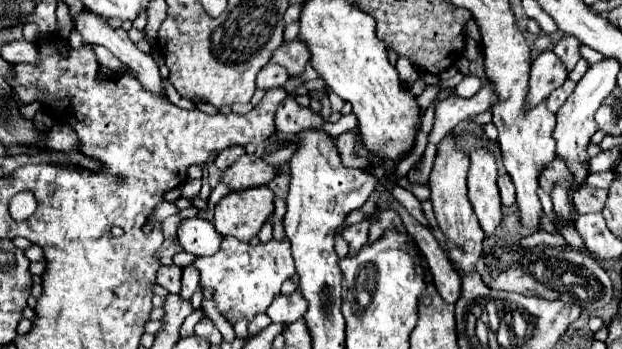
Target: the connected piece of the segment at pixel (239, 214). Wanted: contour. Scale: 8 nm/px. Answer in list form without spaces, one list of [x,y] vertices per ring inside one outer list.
[[[269,186],[233,190],[215,206],[213,224],[221,236],[249,242],[273,214],[273,192]]]

